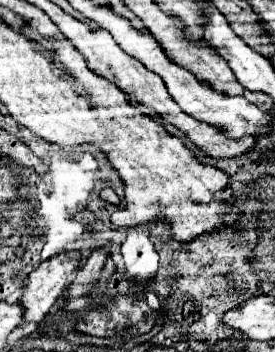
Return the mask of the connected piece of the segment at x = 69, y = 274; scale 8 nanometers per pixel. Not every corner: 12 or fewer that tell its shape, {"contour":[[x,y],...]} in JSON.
{"contour":[[62,252],[30,272],[20,326],[40,324],[74,278],[82,254]]}

